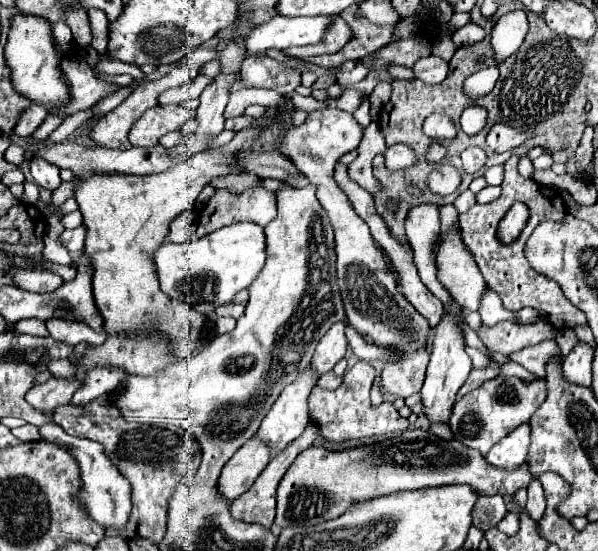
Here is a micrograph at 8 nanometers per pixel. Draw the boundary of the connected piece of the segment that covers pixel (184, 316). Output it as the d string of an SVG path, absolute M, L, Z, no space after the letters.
M260 128L240 130L234 140L222 150L206 150L186 160L180 166L152 174L152 176L90 176L80 178L74 198L78 200L87 228L84 254L94 264L92 288L94 302L104 318L106 332L136 332L136 330L160 330L174 342L174 352L180 358L188 358L202 340L212 334L210 316L198 314L190 304L170 300L158 284L154 272L154 248L160 248L170 220L192 208L200 190L216 176L232 174L232 154L248 148Z

